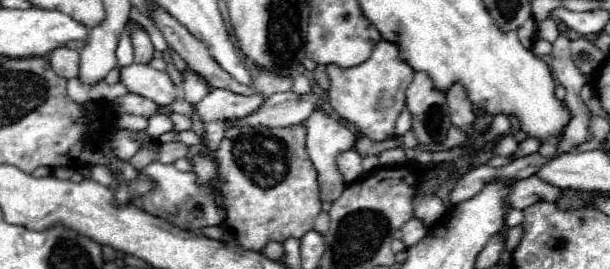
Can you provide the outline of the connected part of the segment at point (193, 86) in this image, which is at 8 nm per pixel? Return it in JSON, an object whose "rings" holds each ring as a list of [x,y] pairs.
{"rings":[[[183,72],[183,76],[185,76],[185,80],[181,84],[181,92],[187,98],[187,102],[197,104],[201,98],[205,98],[209,94],[209,90],[205,86],[205,80],[199,74],[195,74],[195,72]]]}

